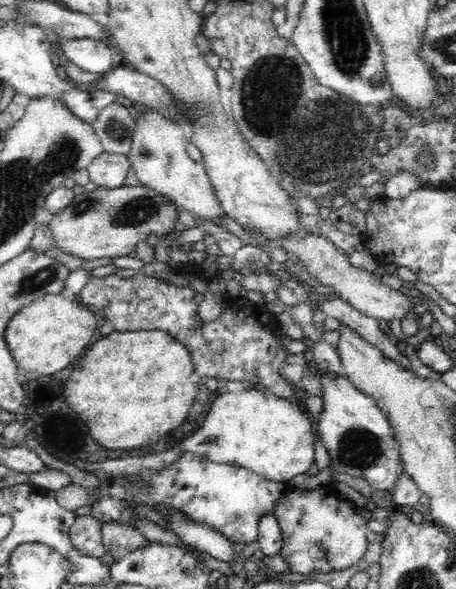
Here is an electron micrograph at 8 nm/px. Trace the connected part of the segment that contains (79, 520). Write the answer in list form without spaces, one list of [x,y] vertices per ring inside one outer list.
[[[88,515],[76,517],[69,537],[73,547],[82,554],[100,558],[106,553],[102,544],[101,523]]]

